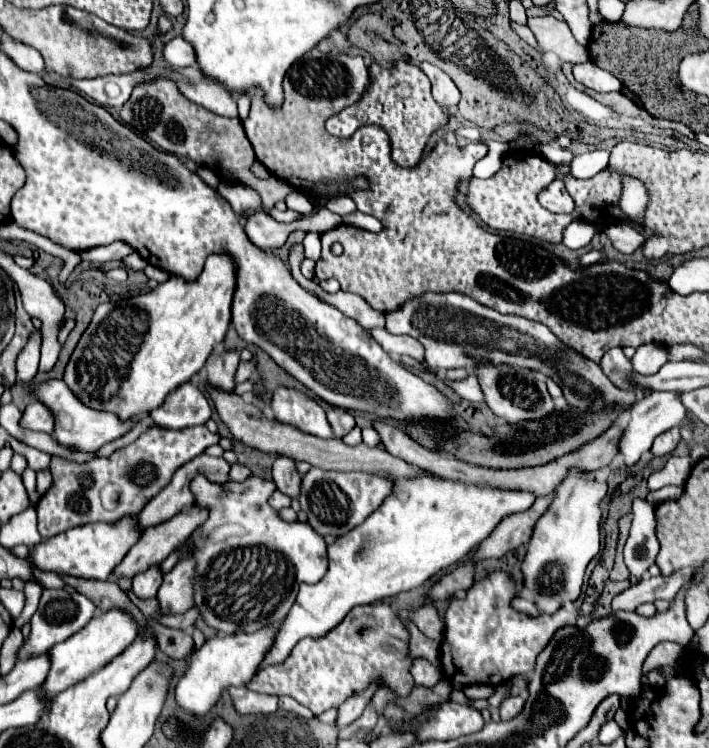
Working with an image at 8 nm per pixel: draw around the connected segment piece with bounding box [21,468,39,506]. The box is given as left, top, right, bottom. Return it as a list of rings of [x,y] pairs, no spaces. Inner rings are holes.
[[[27,468],[27,470],[21,474],[21,478],[23,478],[23,484],[33,506],[36,506],[37,500],[39,500],[39,492],[37,492],[37,488],[35,488],[35,470]]]

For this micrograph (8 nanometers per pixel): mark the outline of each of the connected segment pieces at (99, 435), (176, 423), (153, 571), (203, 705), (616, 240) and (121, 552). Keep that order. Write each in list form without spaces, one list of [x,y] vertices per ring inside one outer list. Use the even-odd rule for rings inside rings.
[[[47,380],[41,386],[37,386],[35,394],[55,414],[53,438],[63,446],[75,446],[81,452],[99,450],[103,444],[113,442],[117,438],[121,438],[123,434],[127,434],[139,422],[139,418],[135,418],[131,422],[119,422],[119,418],[115,418],[115,414],[107,414],[107,412],[91,410],[89,406],[83,406],[83,402],[79,402],[79,398],[75,398],[75,394],[71,394],[69,386],[63,380]]]
[[[185,382],[179,386],[179,390],[175,390],[175,394],[167,396],[167,402],[159,406],[159,410],[151,410],[149,416],[163,428],[181,430],[205,424],[211,418],[211,406],[195,384]]]
[[[155,564],[155,566],[147,568],[145,572],[139,572],[133,576],[133,592],[139,598],[153,598],[161,586],[161,580],[163,580],[161,568],[159,568],[159,564]]]
[[[263,626],[263,630],[257,630],[251,634],[231,634],[231,636],[227,634],[227,636],[209,638],[191,656],[187,674],[175,686],[177,704],[189,712],[201,716],[213,708],[213,704],[219,700],[223,690],[227,690],[229,686],[245,686],[255,676],[255,670],[263,662],[267,650],[271,650],[277,630],[279,630],[279,626]]]
[[[624,222],[610,225],[605,233],[621,254],[633,254],[645,242],[639,232],[635,232],[634,228]]]
[[[127,516],[121,518],[115,524],[107,522],[95,522],[87,526],[77,526],[71,528],[55,538],[45,540],[43,544],[35,546],[31,550],[33,562],[47,572],[55,574],[69,574],[69,576],[79,576],[79,578],[95,578],[95,580],[107,580],[115,566],[125,558],[129,548],[141,538],[143,530],[139,528],[137,516]]]

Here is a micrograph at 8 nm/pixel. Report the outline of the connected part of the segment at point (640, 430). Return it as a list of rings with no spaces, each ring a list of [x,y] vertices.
[[[651,392],[649,396],[639,398],[631,406],[631,422],[627,424],[619,442],[619,450],[625,458],[625,464],[633,466],[635,462],[639,462],[639,458],[651,450],[651,444],[659,434],[671,430],[673,426],[679,426],[679,422],[685,418],[685,412],[687,410],[681,402],[681,392]]]

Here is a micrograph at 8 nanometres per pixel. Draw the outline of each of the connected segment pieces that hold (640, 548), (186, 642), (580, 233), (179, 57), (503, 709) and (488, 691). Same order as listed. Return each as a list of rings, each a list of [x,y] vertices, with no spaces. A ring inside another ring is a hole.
[[[633,498],[633,526],[631,526],[631,534],[627,538],[625,552],[623,552],[629,572],[635,578],[643,578],[647,574],[649,566],[655,564],[657,552],[659,552],[659,542],[657,542],[657,536],[655,536],[655,508],[647,500]]]
[[[155,624],[153,630],[155,630],[155,638],[157,638],[161,652],[165,652],[169,658],[187,660],[193,654],[195,642],[193,642],[189,632],[167,628],[167,626],[161,626],[161,624]]]
[[[571,222],[565,228],[565,234],[563,234],[567,238],[565,244],[569,248],[575,248],[575,250],[585,248],[591,242],[591,238],[595,236],[595,232],[597,232],[597,226],[595,224],[589,224],[589,222]],[[571,238],[575,238],[575,242]]]
[[[175,36],[171,42],[167,42],[163,56],[169,64],[179,68],[191,66],[195,62],[195,50],[191,50],[191,44],[187,44],[183,36]]]
[[[509,696],[509,698],[505,698],[505,700],[501,702],[501,706],[499,706],[501,720],[511,720],[511,718],[515,718],[515,716],[519,714],[519,710],[523,708],[523,704],[525,704],[525,700],[523,700],[521,696]]]
[[[484,684],[469,685],[463,688],[463,692],[471,699],[487,699],[494,694],[495,689],[493,686],[487,686]]]

